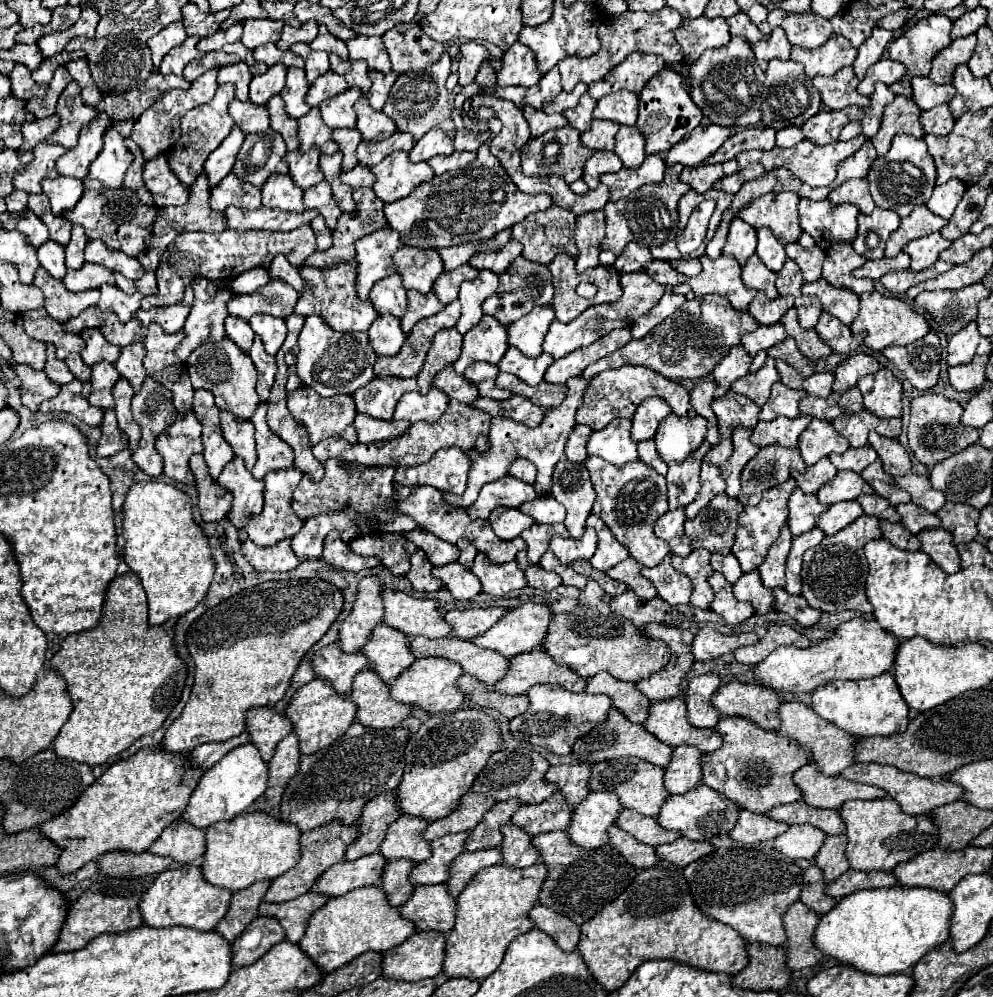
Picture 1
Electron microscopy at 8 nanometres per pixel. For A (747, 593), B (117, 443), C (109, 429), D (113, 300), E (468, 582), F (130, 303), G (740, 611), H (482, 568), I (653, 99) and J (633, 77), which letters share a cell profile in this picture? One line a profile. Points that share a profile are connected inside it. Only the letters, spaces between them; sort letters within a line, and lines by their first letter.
A
B C
D F
E
G
H
I
J

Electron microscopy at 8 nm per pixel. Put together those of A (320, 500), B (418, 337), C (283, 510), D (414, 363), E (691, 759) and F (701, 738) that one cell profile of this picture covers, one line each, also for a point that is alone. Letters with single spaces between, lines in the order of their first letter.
A
B D
C
E
F

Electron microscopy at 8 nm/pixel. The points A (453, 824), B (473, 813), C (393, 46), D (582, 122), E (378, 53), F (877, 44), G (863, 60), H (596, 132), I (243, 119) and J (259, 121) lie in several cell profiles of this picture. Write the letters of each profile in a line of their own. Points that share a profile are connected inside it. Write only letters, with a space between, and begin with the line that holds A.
A B
C
D
E
F G
H
I J

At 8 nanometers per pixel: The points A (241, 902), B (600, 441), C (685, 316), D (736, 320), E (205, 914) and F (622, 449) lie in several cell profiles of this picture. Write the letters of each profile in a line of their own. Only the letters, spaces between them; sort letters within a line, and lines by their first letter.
A
B F
C D
E

